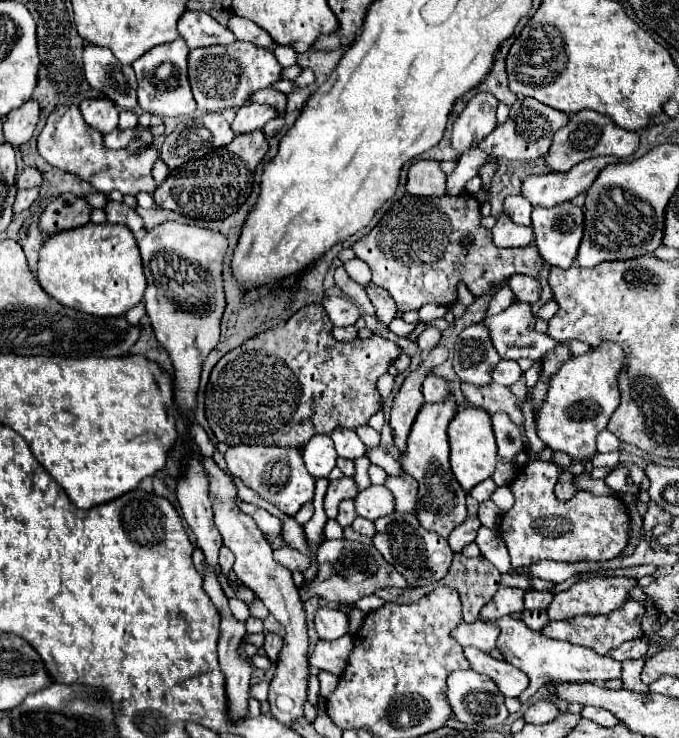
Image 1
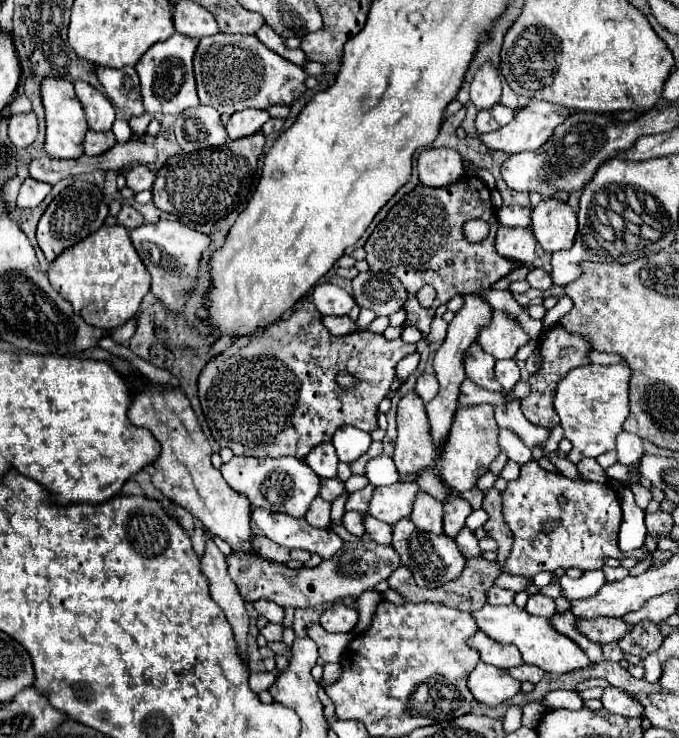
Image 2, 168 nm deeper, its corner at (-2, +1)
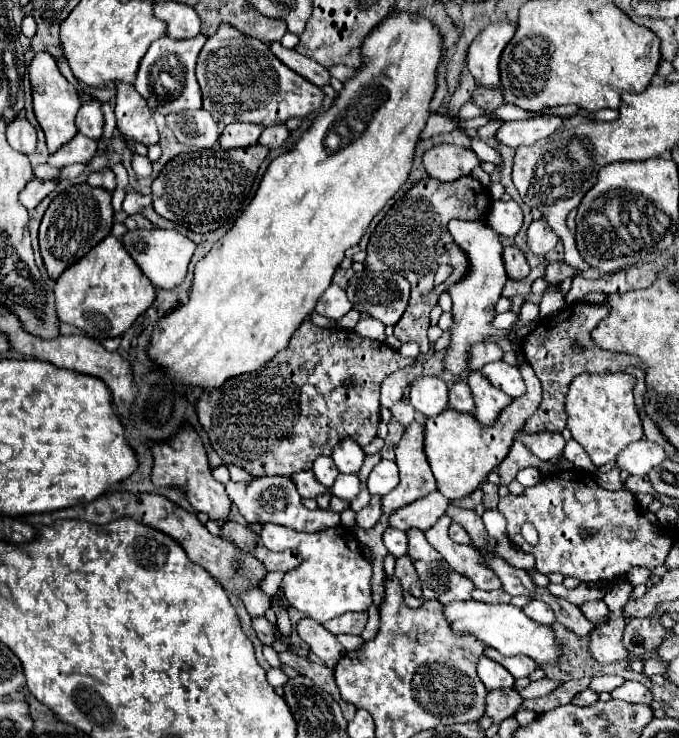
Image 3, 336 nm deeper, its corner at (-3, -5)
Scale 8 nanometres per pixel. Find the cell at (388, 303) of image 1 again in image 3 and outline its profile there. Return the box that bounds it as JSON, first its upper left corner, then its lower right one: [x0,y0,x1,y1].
[344,271,410,325]

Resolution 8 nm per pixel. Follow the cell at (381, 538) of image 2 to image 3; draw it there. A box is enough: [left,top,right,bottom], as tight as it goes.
[384,527,408,557]

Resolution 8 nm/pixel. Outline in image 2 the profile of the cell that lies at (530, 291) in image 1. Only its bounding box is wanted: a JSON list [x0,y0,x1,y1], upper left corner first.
[527,269,553,291]

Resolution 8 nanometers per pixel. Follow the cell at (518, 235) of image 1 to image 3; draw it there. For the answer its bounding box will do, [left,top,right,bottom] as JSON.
[504,245,530,279]

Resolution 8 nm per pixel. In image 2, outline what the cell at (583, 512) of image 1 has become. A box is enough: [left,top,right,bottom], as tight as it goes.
[503,461,623,575]

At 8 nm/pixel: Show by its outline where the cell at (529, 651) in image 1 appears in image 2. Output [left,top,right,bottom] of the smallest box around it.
[473,605,593,675]

